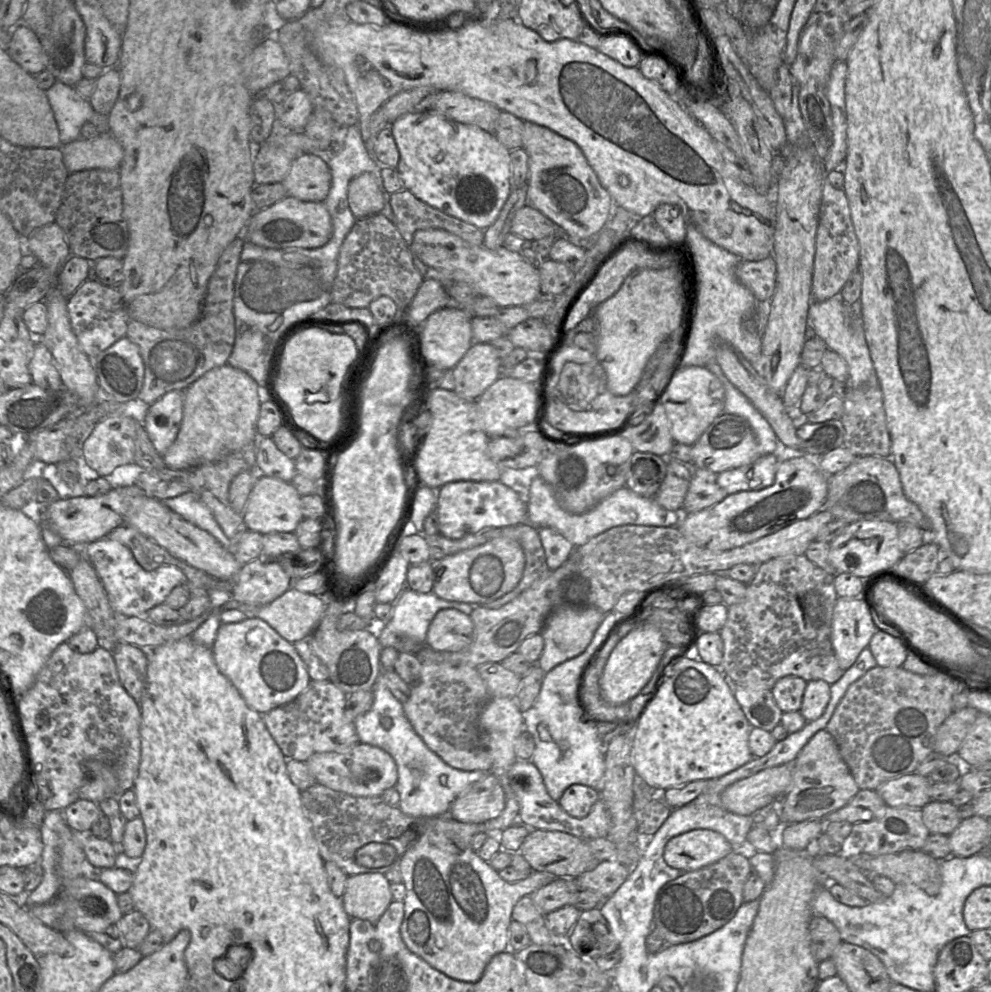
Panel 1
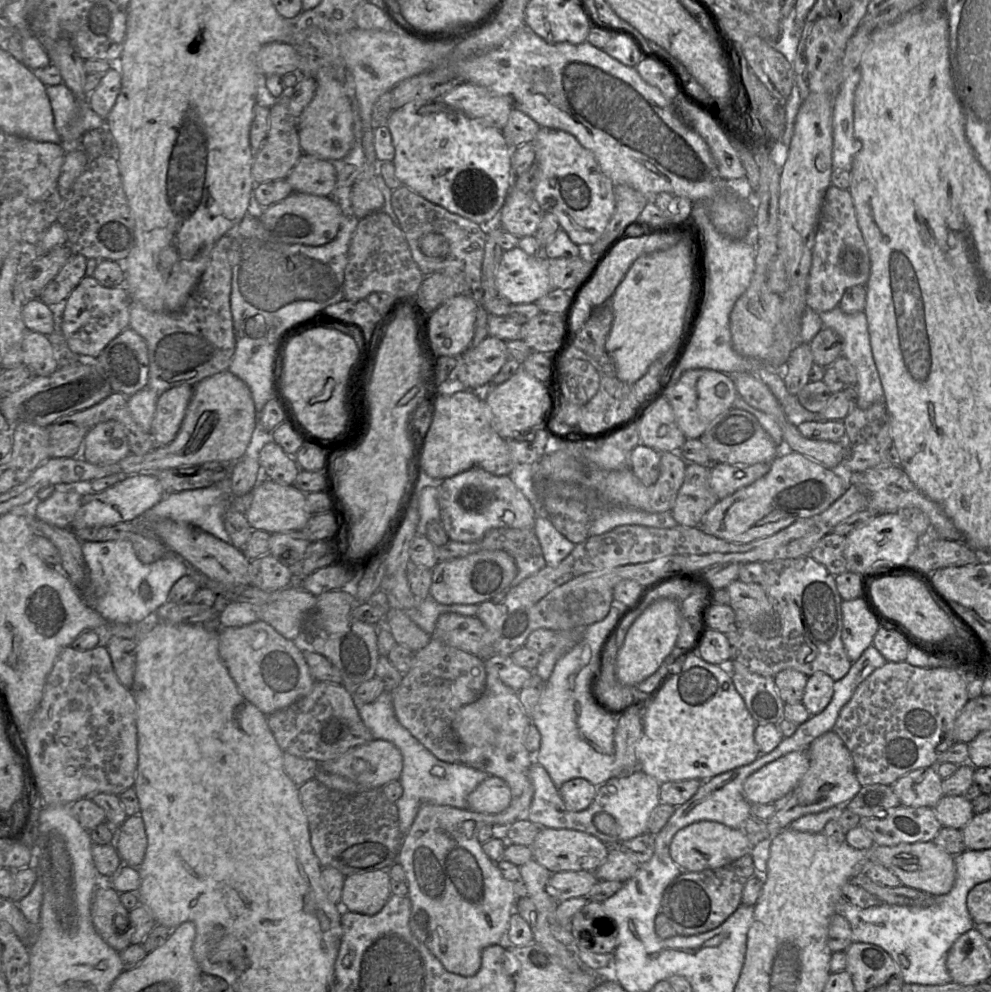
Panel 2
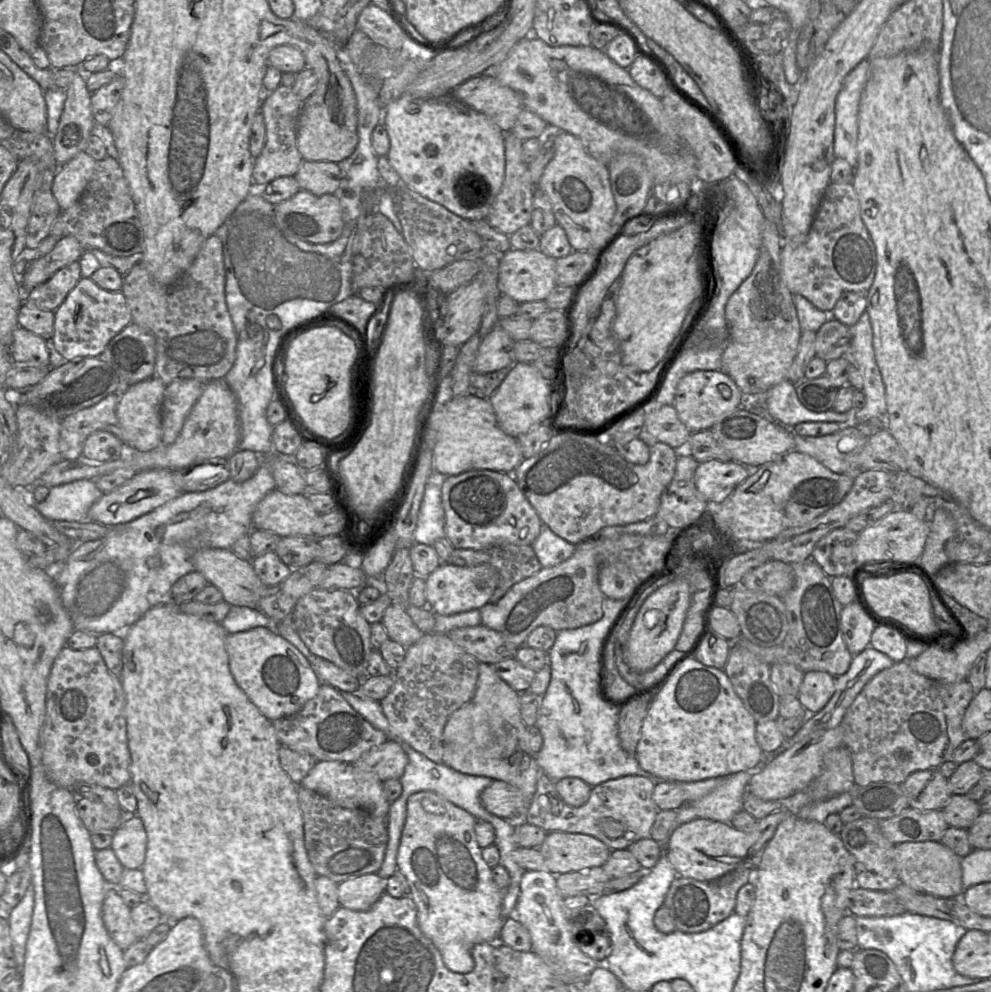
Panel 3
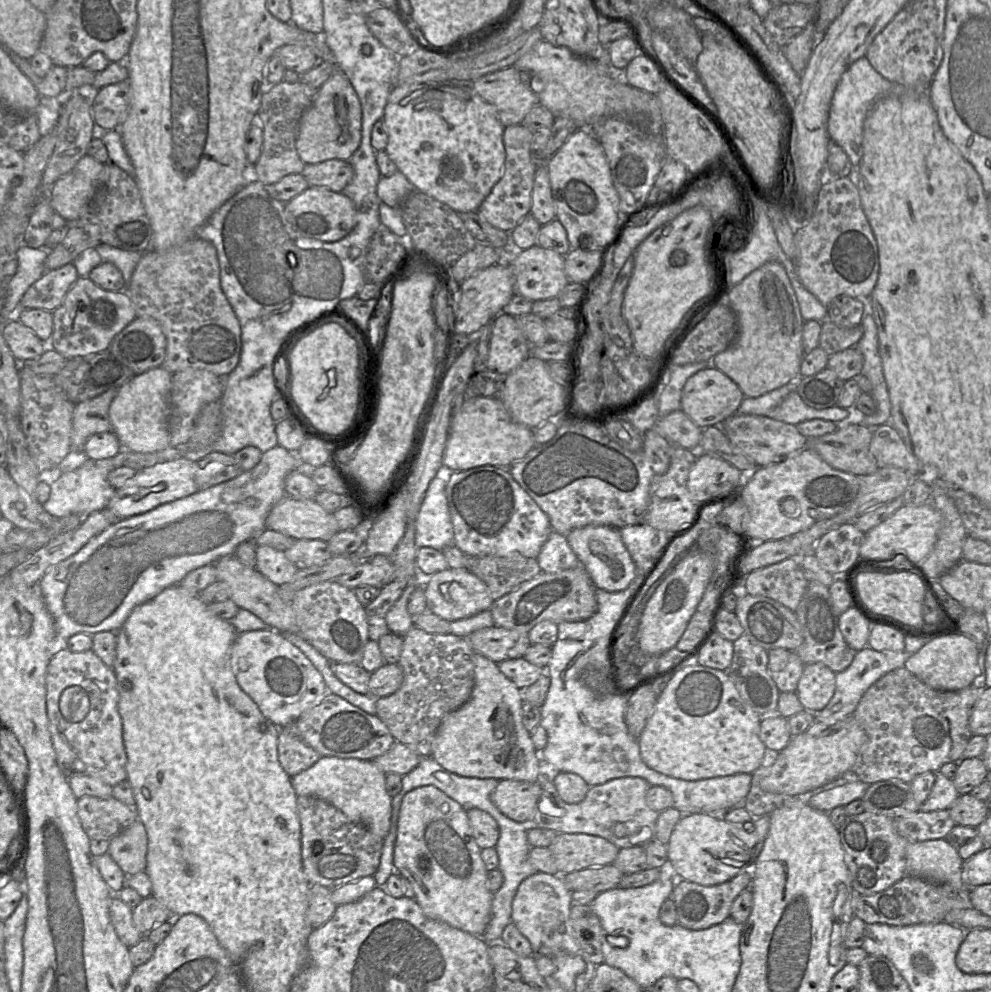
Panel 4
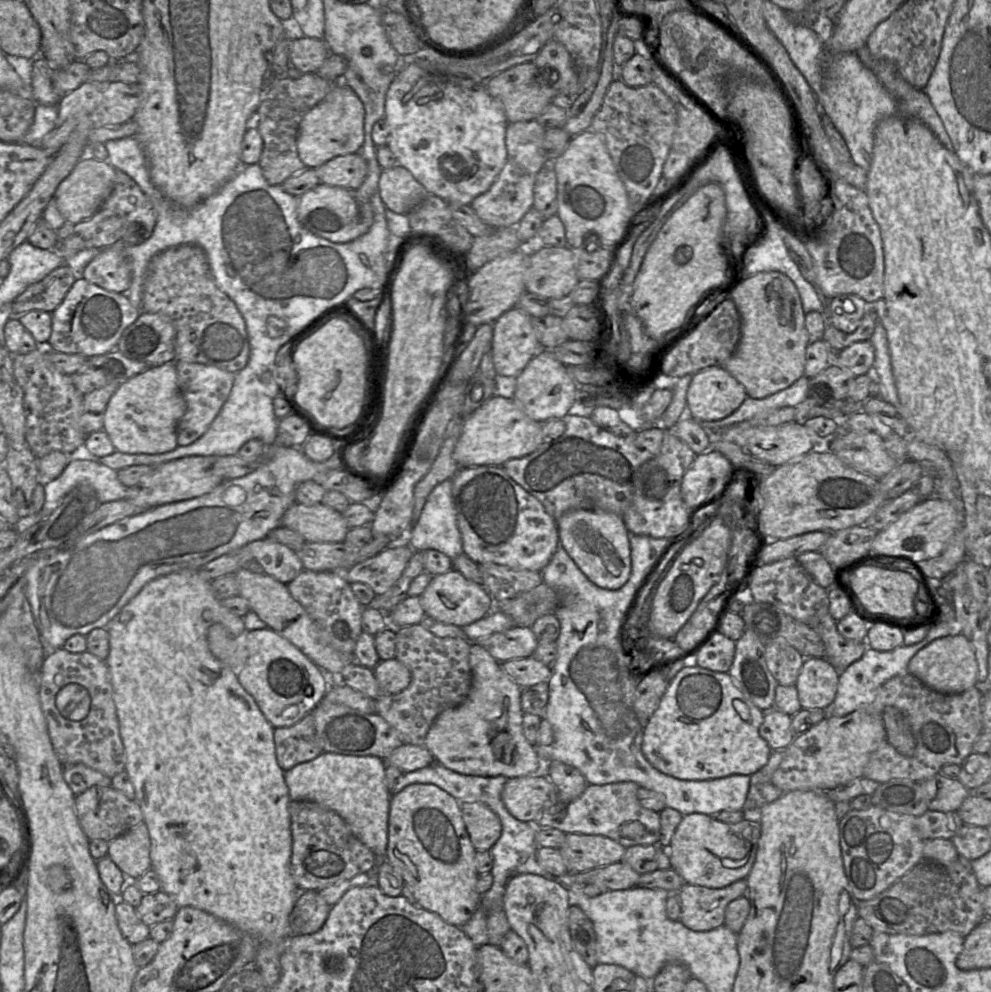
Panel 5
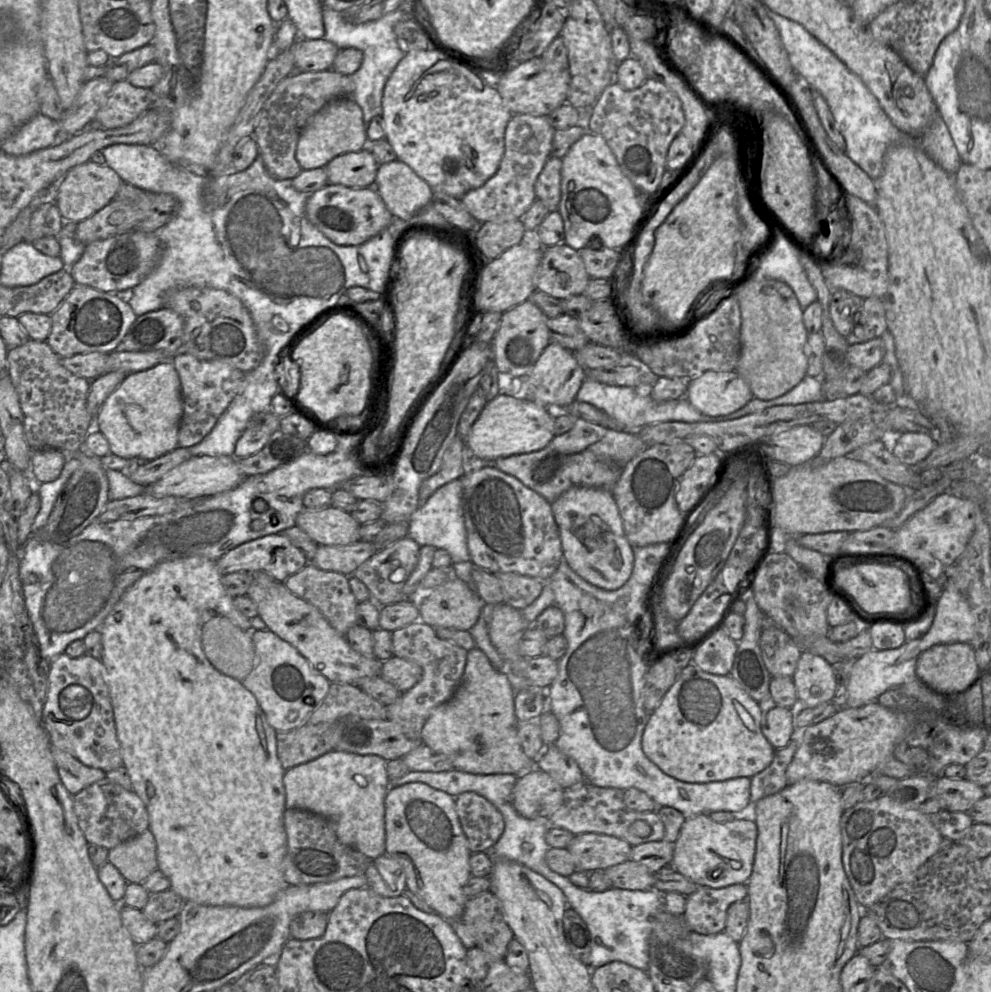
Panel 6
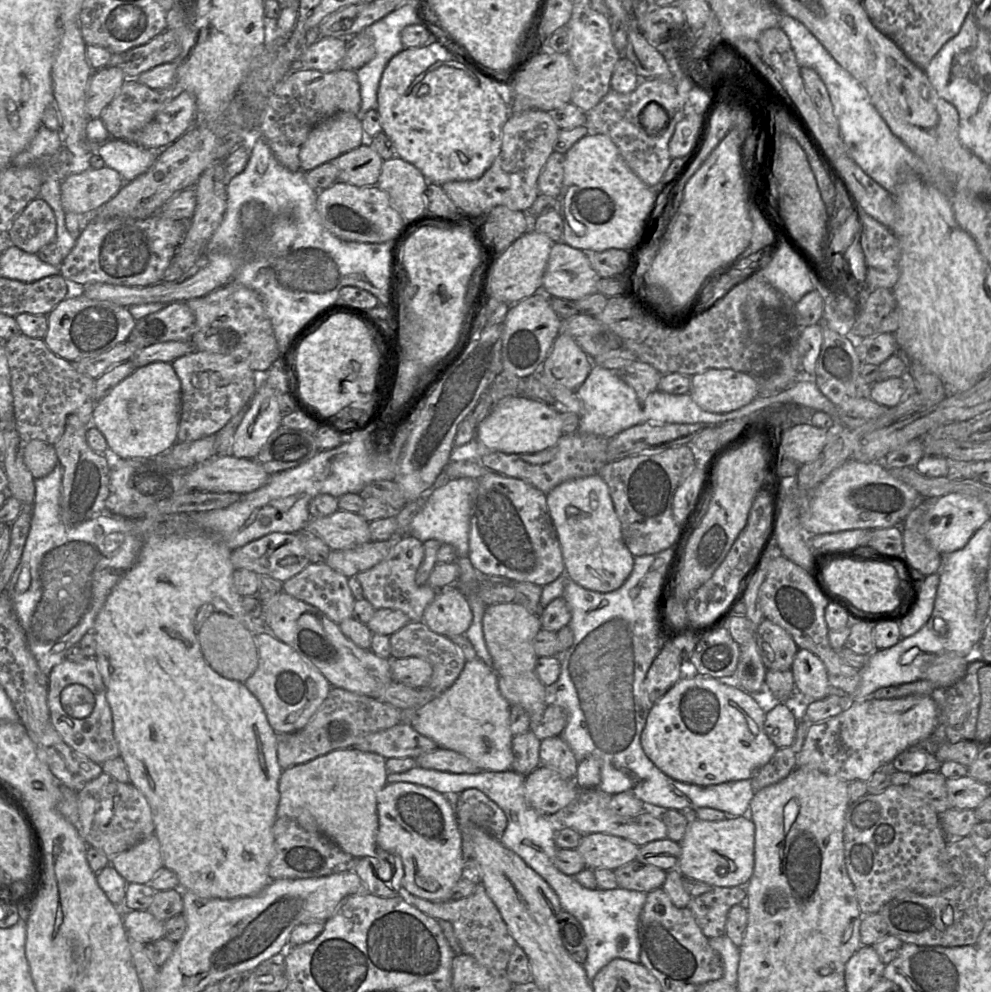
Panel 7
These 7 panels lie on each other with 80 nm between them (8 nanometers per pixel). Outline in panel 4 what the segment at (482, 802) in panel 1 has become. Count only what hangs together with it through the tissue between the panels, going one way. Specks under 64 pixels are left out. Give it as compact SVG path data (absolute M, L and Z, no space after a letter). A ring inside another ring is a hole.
M504 779L499 781L490 798L497 809L511 820L531 825L541 795L537 782Z

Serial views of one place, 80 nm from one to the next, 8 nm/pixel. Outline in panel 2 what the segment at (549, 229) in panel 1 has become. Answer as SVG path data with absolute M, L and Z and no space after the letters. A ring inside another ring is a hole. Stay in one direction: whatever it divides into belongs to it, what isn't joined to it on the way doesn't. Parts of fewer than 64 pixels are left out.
M512 187L494 223L518 238L535 235L544 211L533 196Z

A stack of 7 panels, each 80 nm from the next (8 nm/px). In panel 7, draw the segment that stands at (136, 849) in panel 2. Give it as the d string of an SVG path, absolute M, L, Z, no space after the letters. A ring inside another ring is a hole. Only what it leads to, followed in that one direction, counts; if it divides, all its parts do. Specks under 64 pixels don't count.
M153 833L132 848L109 856L112 865L127 883L150 884L163 867L161 846Z

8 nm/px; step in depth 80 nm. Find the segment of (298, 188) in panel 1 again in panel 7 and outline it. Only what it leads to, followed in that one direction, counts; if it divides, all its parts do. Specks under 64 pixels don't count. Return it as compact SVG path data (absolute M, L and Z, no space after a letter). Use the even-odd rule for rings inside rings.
M370 139L331 161L338 169L338 181L357 187L377 186L384 160L370 146Z

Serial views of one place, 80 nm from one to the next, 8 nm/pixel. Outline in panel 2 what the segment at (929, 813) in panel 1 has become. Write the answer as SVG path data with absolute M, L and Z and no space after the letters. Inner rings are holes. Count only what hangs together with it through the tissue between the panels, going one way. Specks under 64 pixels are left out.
M963 795L943 796L933 809L942 827L962 829L975 815L971 801Z

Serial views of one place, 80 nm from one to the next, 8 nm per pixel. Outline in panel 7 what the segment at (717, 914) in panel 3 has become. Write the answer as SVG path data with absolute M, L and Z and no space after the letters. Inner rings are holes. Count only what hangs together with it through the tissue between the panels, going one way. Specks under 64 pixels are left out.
M740 886L713 887L700 896L692 897L687 906L707 938L725 935L727 915L730 908L746 901L746 889Z

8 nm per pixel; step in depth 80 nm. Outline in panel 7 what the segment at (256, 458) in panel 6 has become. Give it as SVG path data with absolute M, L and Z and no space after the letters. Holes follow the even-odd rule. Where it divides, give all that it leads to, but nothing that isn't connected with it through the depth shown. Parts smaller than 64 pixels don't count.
M281 426L253 459L273 475L309 461L319 451L313 434Z

